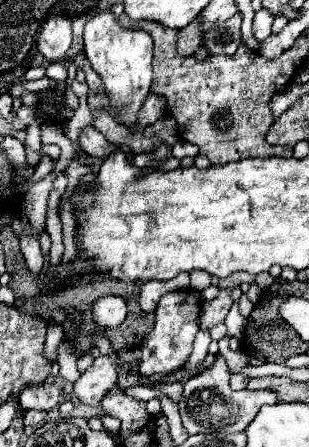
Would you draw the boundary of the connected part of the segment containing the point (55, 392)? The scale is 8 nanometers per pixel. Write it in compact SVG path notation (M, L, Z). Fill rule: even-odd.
M44 385L36 389L24 389L20 393L20 407L24 411L28 409L40 409L40 411L50 411L54 405L58 405L62 397L62 391L58 385Z

